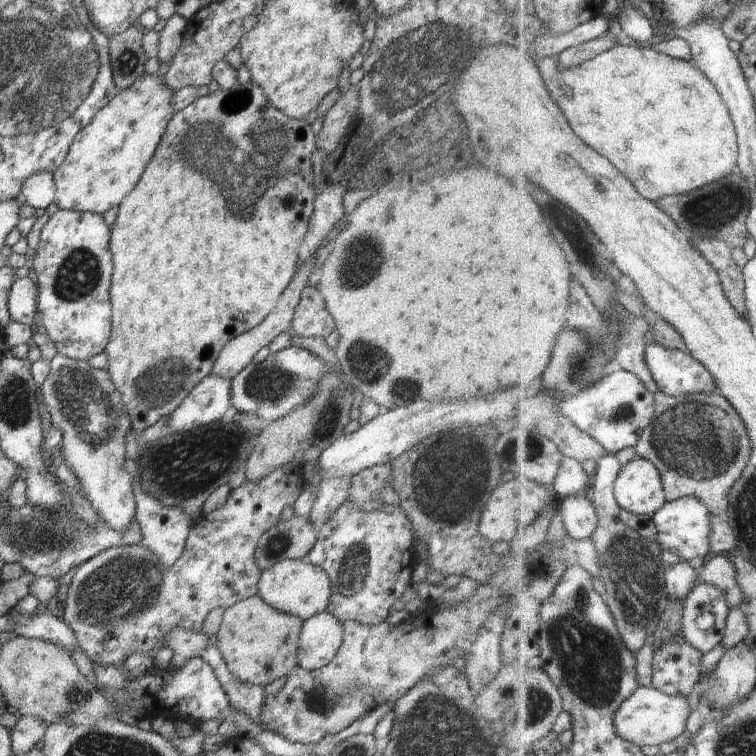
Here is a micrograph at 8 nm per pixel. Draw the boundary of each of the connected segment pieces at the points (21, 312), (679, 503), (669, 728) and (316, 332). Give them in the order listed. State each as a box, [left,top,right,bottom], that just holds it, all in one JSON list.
[[8,276,37,325],[653,496,713,560],[617,684,693,746],[290,285,334,339]]

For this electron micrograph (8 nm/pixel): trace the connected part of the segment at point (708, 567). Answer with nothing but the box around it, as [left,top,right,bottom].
[699,554,745,609]

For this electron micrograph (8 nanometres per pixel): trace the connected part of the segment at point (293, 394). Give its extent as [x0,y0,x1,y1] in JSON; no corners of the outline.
[230,346,330,423]

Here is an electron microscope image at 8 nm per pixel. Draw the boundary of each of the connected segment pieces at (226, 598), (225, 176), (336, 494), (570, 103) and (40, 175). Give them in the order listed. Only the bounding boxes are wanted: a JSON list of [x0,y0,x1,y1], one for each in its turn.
[[64,462,304,666],[104,79,317,432],[308,476,349,527],[540,44,741,202],[20,171,55,208]]

